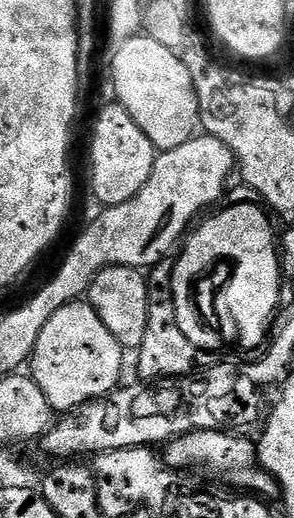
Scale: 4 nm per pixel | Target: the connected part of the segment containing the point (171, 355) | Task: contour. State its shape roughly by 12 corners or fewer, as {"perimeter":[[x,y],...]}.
{"perimeter":[[175,260],[149,268],[148,329],[137,347],[146,381],[189,376],[199,348],[177,325]]}

